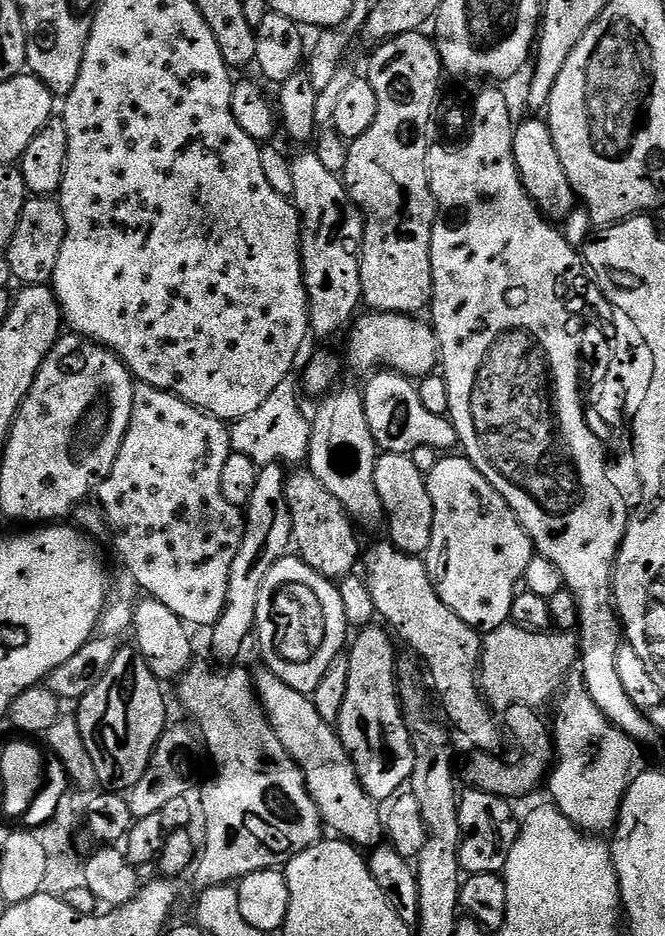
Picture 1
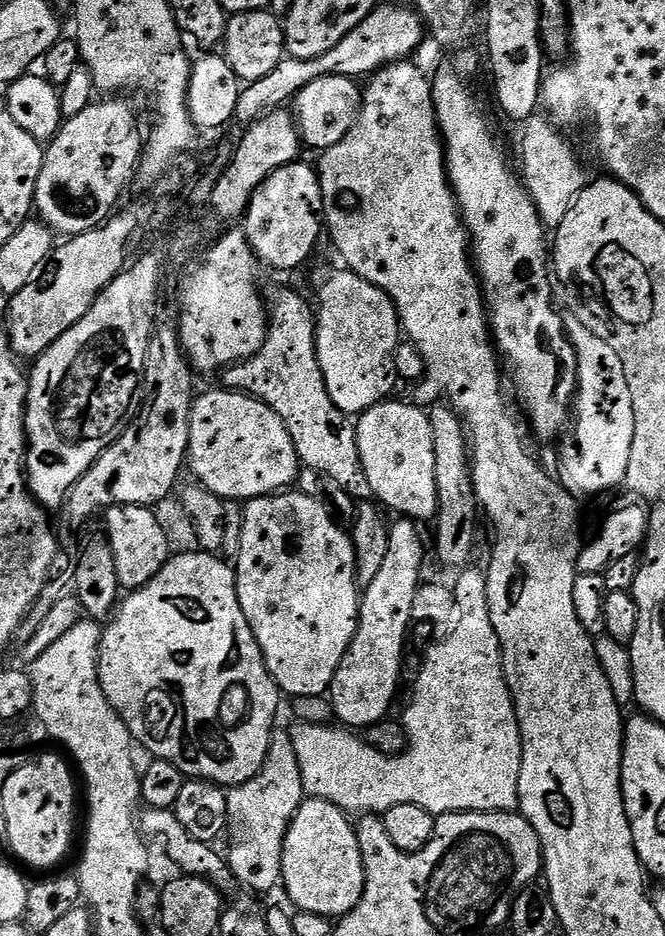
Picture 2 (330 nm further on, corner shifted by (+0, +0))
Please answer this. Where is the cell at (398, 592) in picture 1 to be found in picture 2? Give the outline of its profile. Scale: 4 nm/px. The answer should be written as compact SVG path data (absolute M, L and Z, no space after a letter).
M276 288L272 293L267 293L266 307L270 313L268 340L260 347L258 354L227 369L223 373L222 384L223 387L256 397L282 418L286 430L290 430L290 438L298 450L298 458L303 467L315 469L321 477L329 476L335 487L348 492L357 501L368 502L373 499L372 487L366 478L362 458L358 454L356 425L353 417L347 416L342 410L338 410L338 406L334 406L334 398L330 398L330 390L326 390L322 366L316 353L316 312L310 300L309 304L306 297L299 296L292 288Z

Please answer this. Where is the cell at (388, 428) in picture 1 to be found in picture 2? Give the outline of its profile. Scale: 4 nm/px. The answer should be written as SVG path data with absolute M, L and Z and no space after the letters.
M347 267L332 268L324 272L316 280L316 353L322 366L322 378L326 382L326 390L330 390L330 398L334 398L334 406L347 416L356 418L367 408L381 404L389 399L398 385L394 354L402 342L400 315L390 297L378 286L366 282L358 274L349 272Z

